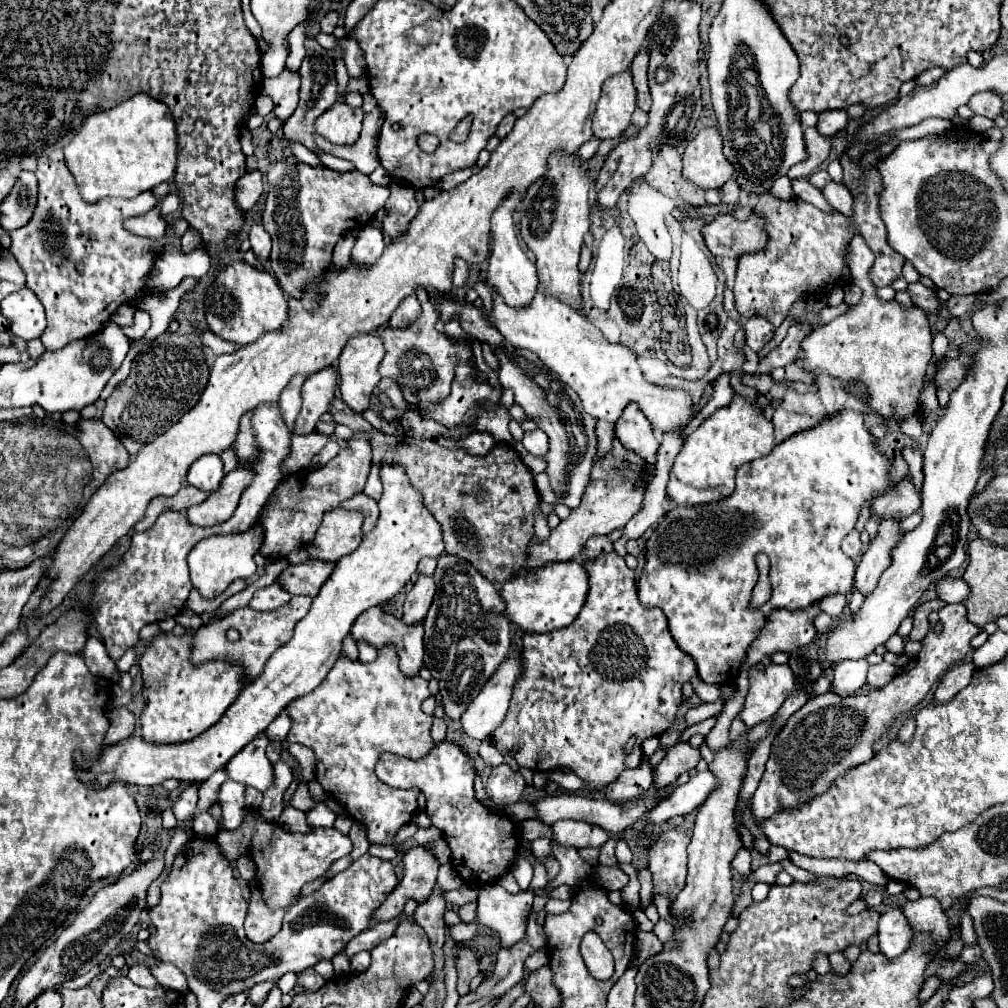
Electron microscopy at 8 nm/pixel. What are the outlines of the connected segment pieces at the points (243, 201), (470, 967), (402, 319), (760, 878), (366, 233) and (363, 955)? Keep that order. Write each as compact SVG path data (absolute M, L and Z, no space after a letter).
M259 170L247 172L245 176L239 178L239 182L235 186L235 192L237 192L237 204L239 204L239 208L245 210L245 212L251 210L253 204L263 194L263 174Z
M463 948L459 952L459 960L457 960L457 972L459 972L459 982L457 982L457 992L459 996L465 996L469 992L469 982L473 980L473 976L479 974L479 966L477 966L477 956L471 952L471 948Z
M409 296L403 300L403 304L399 304L399 308L393 314L393 326L395 328L403 328L403 326L411 326L411 322L415 322L415 318L419 318L419 300L415 296Z
M767 864L767 866L757 868L757 870L751 872L749 876L745 876L743 882L749 882L749 884L755 884L755 882L767 882L767 884L773 884L777 872L781 872L781 866L779 866L779 864Z
M369 222L359 232L359 238L351 252L351 260L355 260L357 264L369 266L371 262L375 262L381 256L381 252L383 252L383 232L381 232L381 228L377 228Z
M362 951L350 960L350 971L352 973L361 973L370 966L371 955L368 951Z

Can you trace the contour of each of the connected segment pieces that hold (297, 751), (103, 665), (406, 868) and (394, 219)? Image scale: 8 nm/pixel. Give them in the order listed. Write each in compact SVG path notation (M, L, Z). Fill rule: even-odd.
M289 744L289 752L295 756L295 760L301 766L301 774L299 780L313 780L315 778L315 752L307 746L299 746L299 744Z
M95 636L87 638L87 644L83 648L83 658L87 668L93 672L93 676L101 676L101 678L113 678L113 674L117 672L115 662L109 658L103 642Z
M413 846L403 852L403 880L399 886L385 898L383 906L375 910L375 918L371 918L371 926L379 922L387 922L403 914L403 906L407 898L417 900L419 904L425 902L437 880L439 860L427 846Z
M391 182L389 190L391 190L391 196L385 204L387 216L383 218L383 232L389 234L391 238L395 238L407 228L409 220L417 214L419 204L415 202L413 186L407 186L401 182Z

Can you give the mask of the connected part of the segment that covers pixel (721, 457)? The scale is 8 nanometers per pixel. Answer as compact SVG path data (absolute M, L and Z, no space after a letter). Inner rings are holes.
M733 394L729 406L715 410L705 418L697 430L693 430L675 464L667 484L667 496L675 504L705 504L729 496L735 490L735 472L741 464L767 456L773 450L773 422L765 418L763 410L751 404L741 394Z

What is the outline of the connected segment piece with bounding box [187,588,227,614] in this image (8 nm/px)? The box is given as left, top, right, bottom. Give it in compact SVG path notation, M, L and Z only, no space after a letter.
M193 588L191 594L189 594L189 600L187 600L187 608L191 608L195 614L203 614L203 612L215 612L221 602L227 598L227 594L221 594L217 598L211 598L211 600L205 600L203 596L199 596L199 592Z

